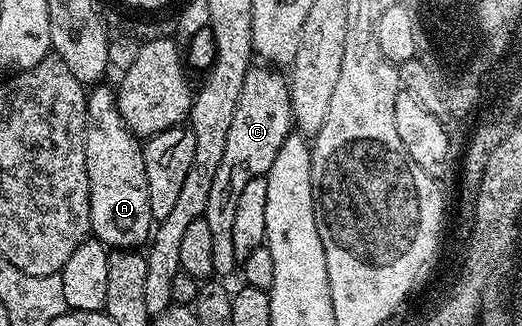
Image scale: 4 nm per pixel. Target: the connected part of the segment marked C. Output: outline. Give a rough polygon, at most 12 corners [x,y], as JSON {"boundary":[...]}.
{"boundary":[[251,64],[208,195],[212,267],[226,279],[236,199],[294,128],[287,74]]}

